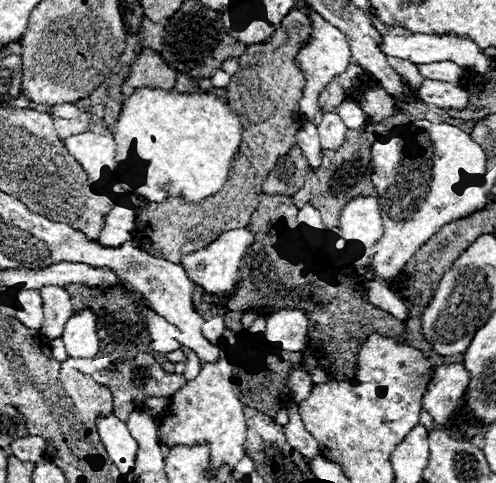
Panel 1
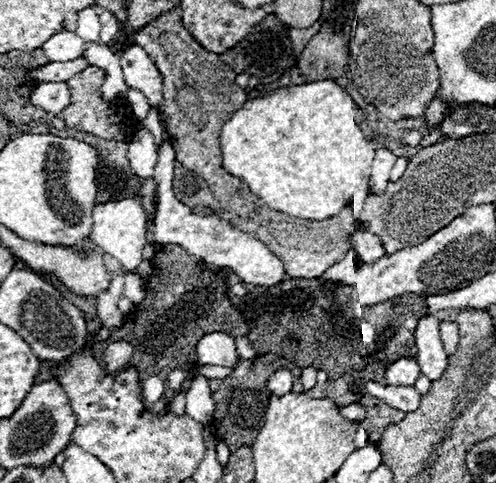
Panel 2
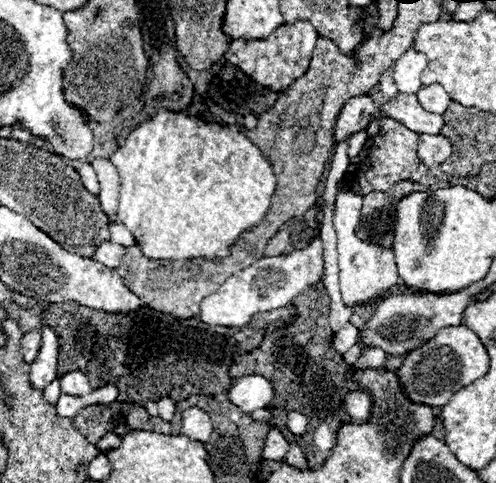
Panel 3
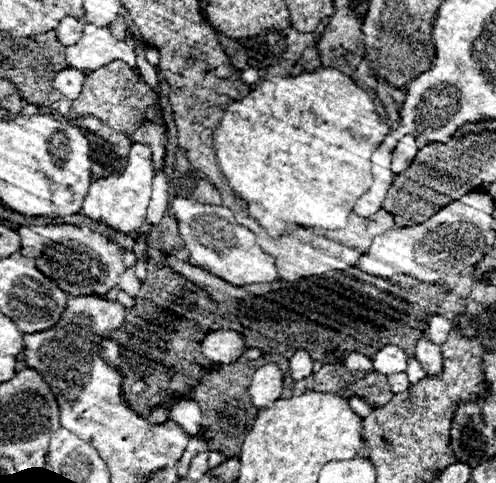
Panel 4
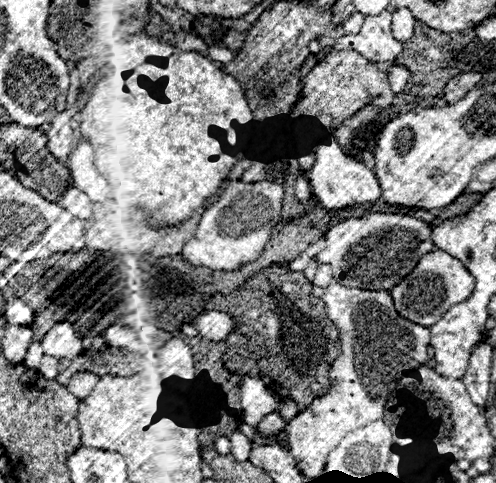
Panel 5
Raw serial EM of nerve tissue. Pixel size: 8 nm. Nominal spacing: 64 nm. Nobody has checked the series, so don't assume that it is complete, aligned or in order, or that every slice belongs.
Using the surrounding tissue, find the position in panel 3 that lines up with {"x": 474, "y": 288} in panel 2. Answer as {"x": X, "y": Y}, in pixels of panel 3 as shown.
{"x": 6, "y": 291}

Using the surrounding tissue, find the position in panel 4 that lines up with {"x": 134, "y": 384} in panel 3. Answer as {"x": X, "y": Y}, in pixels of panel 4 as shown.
{"x": 334, "y": 350}

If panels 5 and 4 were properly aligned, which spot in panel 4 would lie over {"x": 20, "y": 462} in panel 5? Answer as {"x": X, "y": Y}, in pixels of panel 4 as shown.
{"x": 419, "y": 482}

